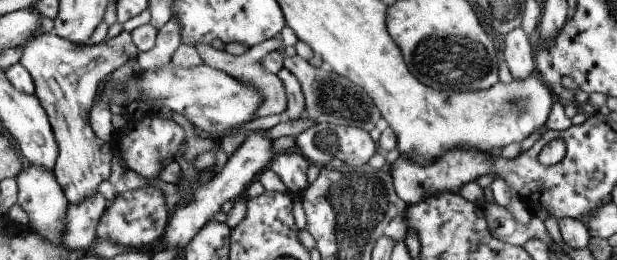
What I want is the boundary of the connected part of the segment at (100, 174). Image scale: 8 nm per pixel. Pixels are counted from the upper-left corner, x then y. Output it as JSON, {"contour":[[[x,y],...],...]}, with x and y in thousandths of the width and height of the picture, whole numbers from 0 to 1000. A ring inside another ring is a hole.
{"contour":[[[209,119],[154,173],[122,173],[92,131],[58,138],[37,169],[34,246],[52,285],[57,369],[66,388],[83,465],[97,588],[88,658],[113,788],[151,765],[160,742],[164,696],[180,681],[183,573],[177,542],[164,538],[149,488],[147,419],[164,331],[186,265],[212,242],[225,265],[225,188]]]}

